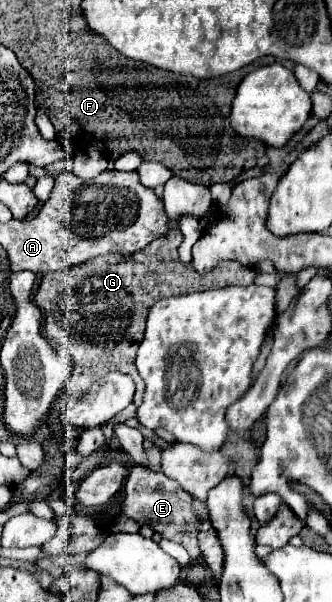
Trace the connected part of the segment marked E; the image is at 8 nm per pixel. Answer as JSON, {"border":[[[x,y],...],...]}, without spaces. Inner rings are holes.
{"border":[[[132,468],[124,486],[124,494],[126,498],[122,512],[126,518],[138,522],[140,526],[150,526],[164,538],[182,544],[190,552],[192,560],[198,560],[202,556],[198,548],[198,522],[192,510],[192,496],[186,494],[186,490],[182,490],[176,480],[166,478],[162,472]]]}

